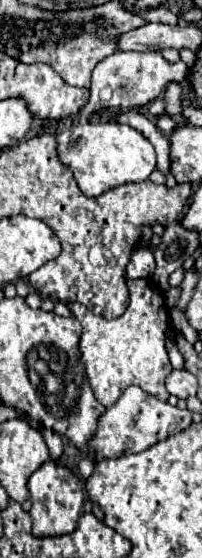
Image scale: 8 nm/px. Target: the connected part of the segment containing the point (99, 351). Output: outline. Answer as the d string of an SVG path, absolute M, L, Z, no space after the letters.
M128 280L130 290L130 304L120 318L106 320L96 318L86 306L72 304L72 314L82 324L82 338L80 338L80 352L82 362L86 366L86 374L94 396L104 404L112 406L120 394L136 384L144 392L156 396L158 400L168 400L168 390L164 386L166 376L172 372L168 352L166 352L166 334L168 334L168 308L164 296L158 288L154 288L148 280Z

